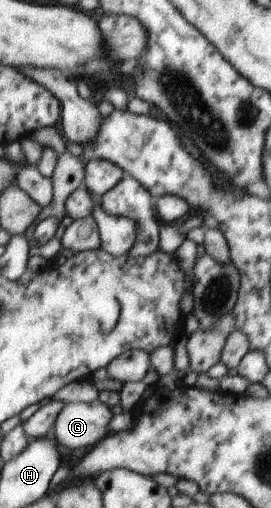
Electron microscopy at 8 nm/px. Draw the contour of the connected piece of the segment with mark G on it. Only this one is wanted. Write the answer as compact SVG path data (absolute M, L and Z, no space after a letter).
M99 399L91 403L66 403L51 427L51 437L67 449L93 448L103 440L105 425L110 427L111 415Z

